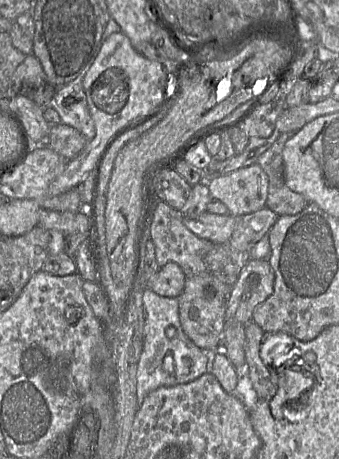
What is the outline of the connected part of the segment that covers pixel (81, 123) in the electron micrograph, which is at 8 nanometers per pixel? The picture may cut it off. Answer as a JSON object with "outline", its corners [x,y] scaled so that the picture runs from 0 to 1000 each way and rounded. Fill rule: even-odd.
{"outline":[[[324,39],[298,87],[280,100],[251,146],[218,174],[165,194],[147,229],[142,231],[159,235],[171,244],[180,268],[221,279],[260,307],[271,305],[280,296],[280,272],[260,237],[254,205],[245,194],[245,172],[277,137],[310,87],[327,74],[354,68],[357,59],[348,50],[333,39]]]}

